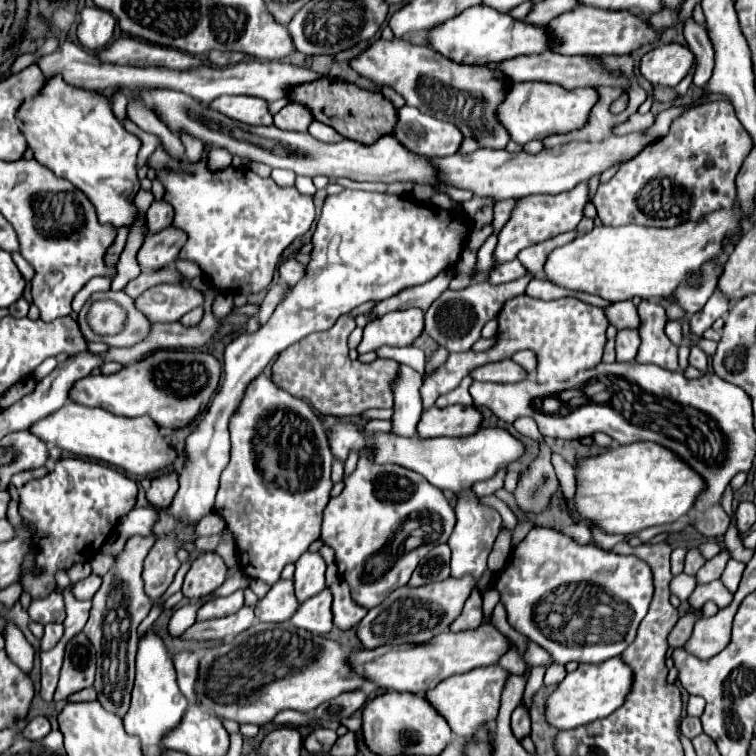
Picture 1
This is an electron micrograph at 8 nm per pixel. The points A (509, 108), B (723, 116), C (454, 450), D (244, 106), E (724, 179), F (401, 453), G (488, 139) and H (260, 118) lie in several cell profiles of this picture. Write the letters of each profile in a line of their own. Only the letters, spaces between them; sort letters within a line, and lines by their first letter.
A
B E
C F
D H
G

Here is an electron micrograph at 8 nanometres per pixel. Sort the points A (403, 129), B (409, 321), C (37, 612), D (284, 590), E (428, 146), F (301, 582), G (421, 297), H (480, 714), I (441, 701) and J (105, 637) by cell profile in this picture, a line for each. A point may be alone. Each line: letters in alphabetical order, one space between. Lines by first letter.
A E
B
C
D
F
G
H I
J

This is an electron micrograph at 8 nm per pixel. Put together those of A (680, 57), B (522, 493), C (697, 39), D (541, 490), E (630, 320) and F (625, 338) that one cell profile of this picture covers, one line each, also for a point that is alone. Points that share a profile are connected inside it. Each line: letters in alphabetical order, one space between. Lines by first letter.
A
B D
C
E
F

